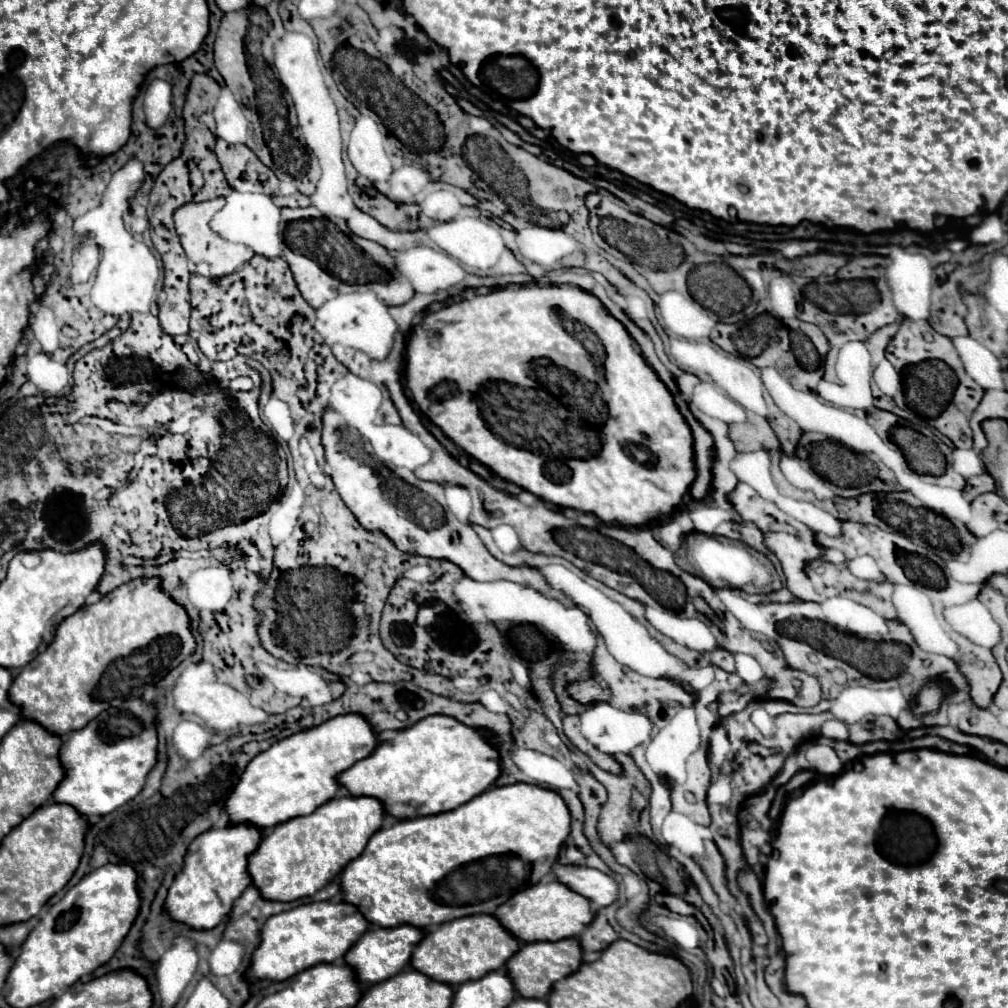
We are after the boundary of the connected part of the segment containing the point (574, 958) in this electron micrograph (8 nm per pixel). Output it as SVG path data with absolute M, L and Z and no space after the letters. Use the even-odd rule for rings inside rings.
M565 938L557 942L529 942L507 962L507 972L515 982L515 990L525 998L547 998L555 980L573 974L583 964L583 950L579 940Z

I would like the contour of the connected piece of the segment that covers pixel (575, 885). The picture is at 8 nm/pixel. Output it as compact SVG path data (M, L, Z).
M569 866L569 870L555 870L559 882L589 898L595 908L611 906L619 898L619 884L601 870L587 866Z

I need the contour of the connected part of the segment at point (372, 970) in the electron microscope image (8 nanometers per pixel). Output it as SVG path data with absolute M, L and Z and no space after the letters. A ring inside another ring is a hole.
M401 924L395 928L381 928L381 926L371 926L357 944L345 954L345 962L357 970L357 980L361 980L363 986L369 986L373 982L383 982L387 978L393 978L399 974L403 968L411 964L411 954L415 946L423 940L425 932L417 926L411 924Z

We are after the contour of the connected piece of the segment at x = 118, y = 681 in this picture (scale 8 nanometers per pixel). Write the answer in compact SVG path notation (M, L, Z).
M135 578L105 594L99 602L83 606L73 616L67 616L59 624L49 648L19 670L9 690L9 698L13 704L21 706L25 718L39 722L57 736L65 736L71 730L83 728L103 710L119 706L127 698L141 696L147 684L163 680L173 668L189 658L195 648L197 642L191 632L191 616L161 588L161 578Z

